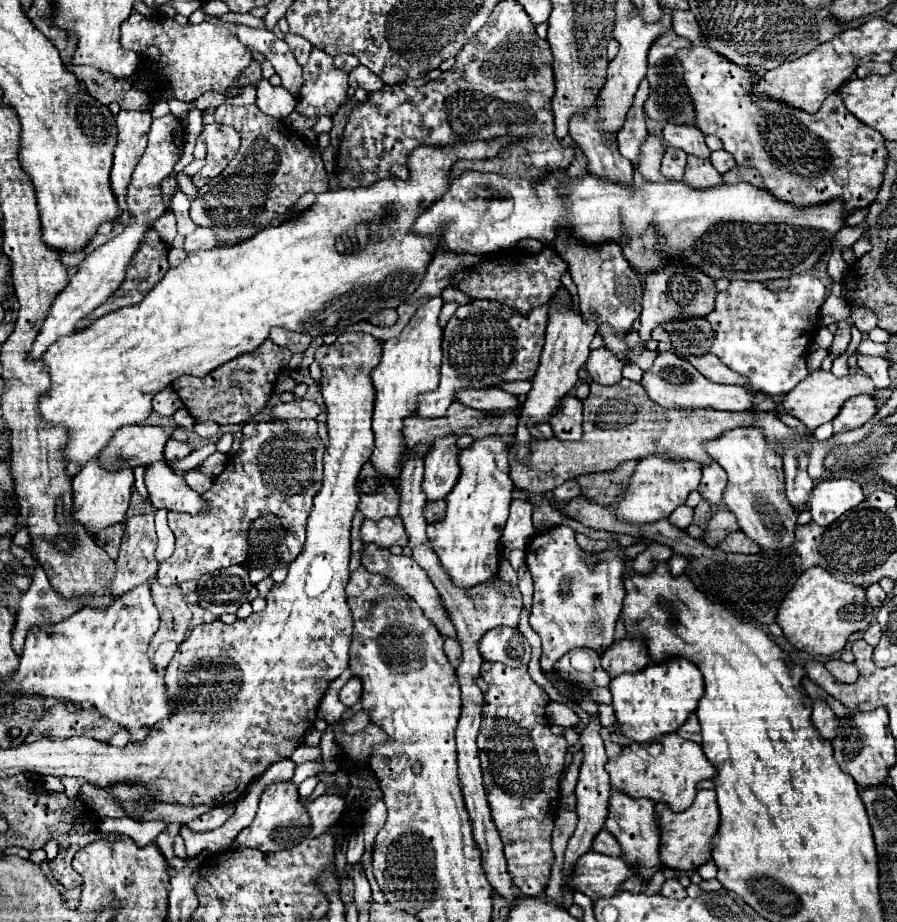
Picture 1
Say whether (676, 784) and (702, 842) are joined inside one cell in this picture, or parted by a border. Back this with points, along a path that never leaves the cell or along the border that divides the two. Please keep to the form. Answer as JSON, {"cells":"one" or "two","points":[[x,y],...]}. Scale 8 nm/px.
{"cells":"two","points":[[655,804],[668,804],[668,807],[672,811],[675,811],[676,813],[681,813],[688,809],[690,805],[692,805],[699,790]]}

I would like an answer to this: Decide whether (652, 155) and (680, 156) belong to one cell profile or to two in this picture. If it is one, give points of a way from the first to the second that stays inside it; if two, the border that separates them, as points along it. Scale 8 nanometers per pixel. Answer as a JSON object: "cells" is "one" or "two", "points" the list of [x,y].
{"cells":"two","points":[[667,146],[661,162],[661,172],[662,175],[666,177],[667,180]]}

